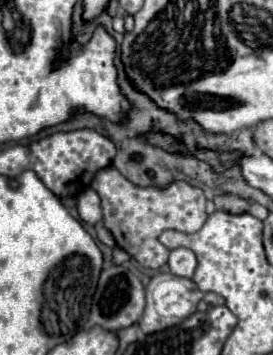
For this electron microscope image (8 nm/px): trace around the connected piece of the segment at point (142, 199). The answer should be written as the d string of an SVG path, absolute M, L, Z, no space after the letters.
M106 167L96 173L92 189L100 193L104 227L112 231L118 247L148 269L160 269L168 261L168 249L158 241L158 235L164 229L196 233L208 219L206 197L202 189L184 181L176 181L168 187L136 187L126 177L122 177L116 167Z

